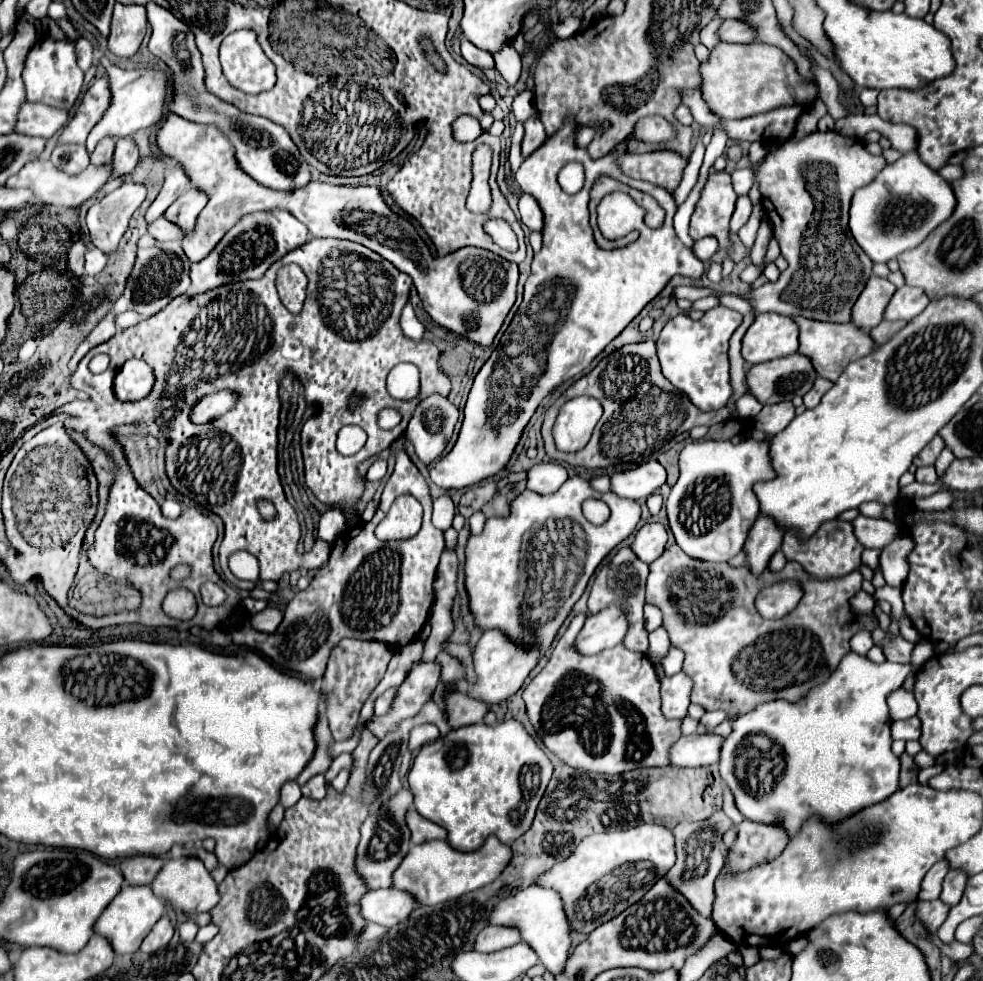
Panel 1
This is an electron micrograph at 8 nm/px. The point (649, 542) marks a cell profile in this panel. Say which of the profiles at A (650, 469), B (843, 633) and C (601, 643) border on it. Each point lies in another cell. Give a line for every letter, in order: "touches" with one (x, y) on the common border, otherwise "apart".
A: apart
B: touches (658, 557)
C: apart

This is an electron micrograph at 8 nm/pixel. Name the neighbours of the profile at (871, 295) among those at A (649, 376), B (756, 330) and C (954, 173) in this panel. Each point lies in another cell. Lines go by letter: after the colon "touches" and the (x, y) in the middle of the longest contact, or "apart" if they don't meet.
A: apart
B: apart
C: apart

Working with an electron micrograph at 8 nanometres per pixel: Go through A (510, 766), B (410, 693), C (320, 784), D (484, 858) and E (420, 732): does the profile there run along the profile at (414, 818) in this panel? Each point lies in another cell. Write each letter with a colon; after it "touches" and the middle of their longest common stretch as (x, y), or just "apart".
A: touches (431, 821)
B: apart
C: apart
D: touches (429, 840)
E: apart

